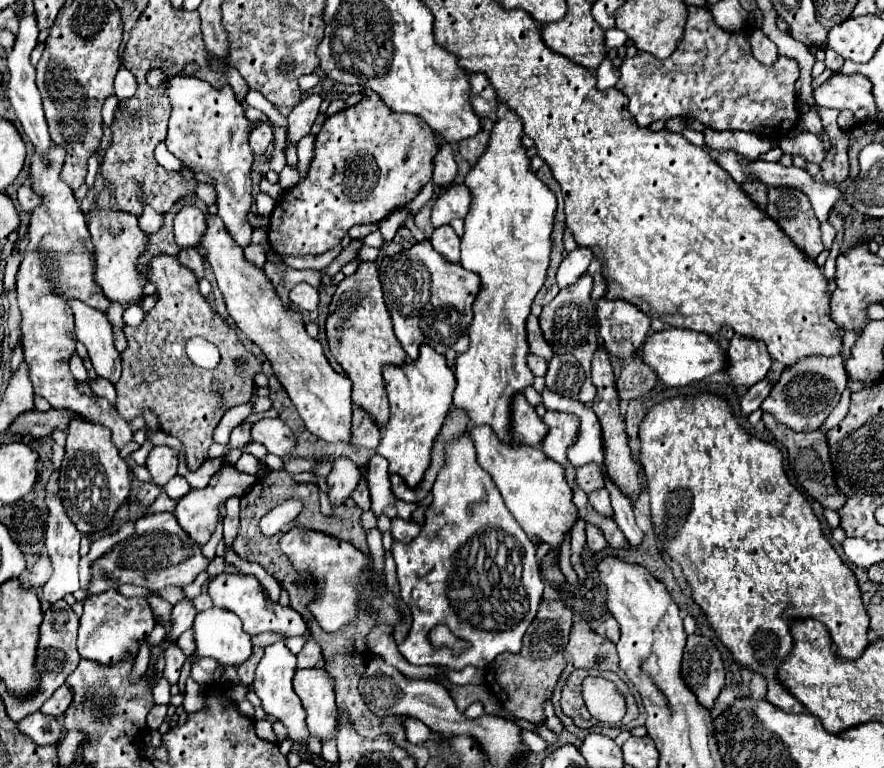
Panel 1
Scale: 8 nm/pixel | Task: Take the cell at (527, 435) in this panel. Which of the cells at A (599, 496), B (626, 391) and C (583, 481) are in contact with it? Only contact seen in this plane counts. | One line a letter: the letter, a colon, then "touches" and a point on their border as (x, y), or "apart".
A: apart
B: apart
C: apart

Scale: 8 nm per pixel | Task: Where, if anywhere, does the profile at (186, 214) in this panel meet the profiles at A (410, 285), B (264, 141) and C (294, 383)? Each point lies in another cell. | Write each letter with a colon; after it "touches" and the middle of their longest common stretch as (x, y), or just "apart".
A: apart
B: apart
C: touches (205, 231)

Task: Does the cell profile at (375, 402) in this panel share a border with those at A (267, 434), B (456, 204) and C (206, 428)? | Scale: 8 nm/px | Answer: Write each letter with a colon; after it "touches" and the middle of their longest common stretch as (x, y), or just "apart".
A: apart
B: apart
C: apart

